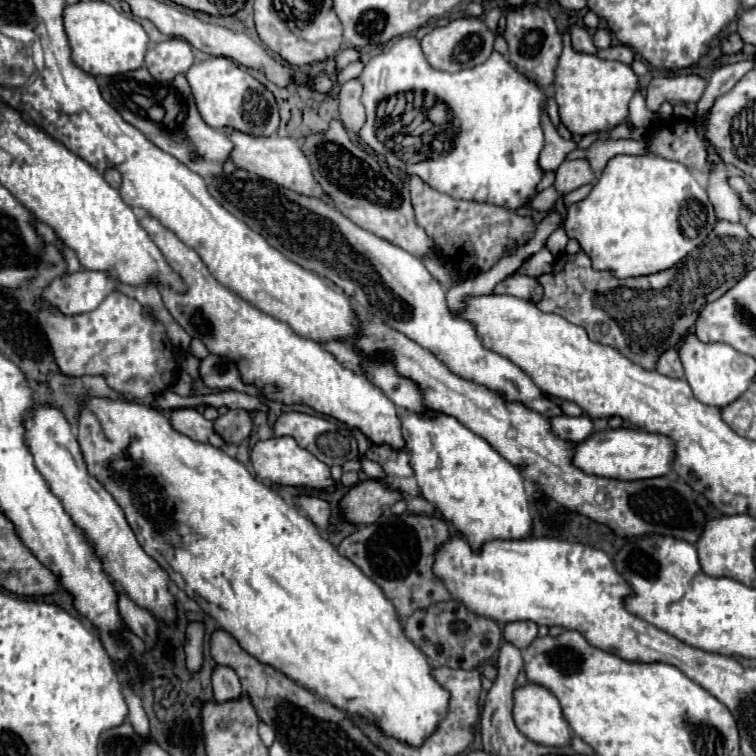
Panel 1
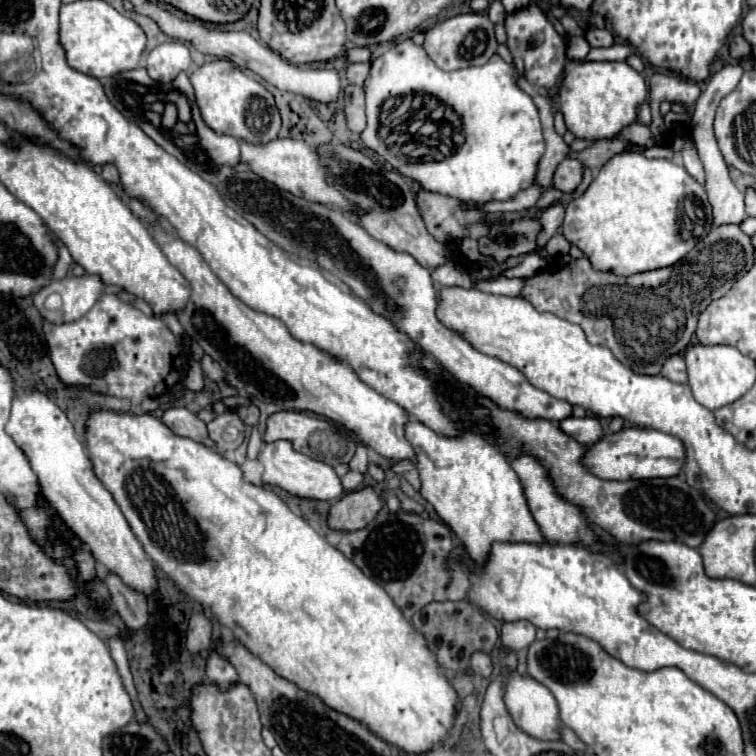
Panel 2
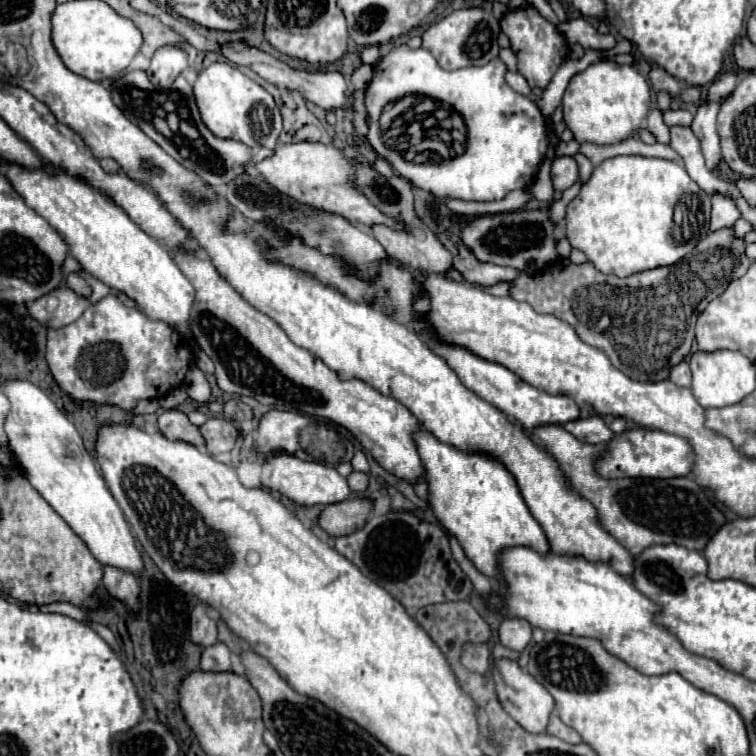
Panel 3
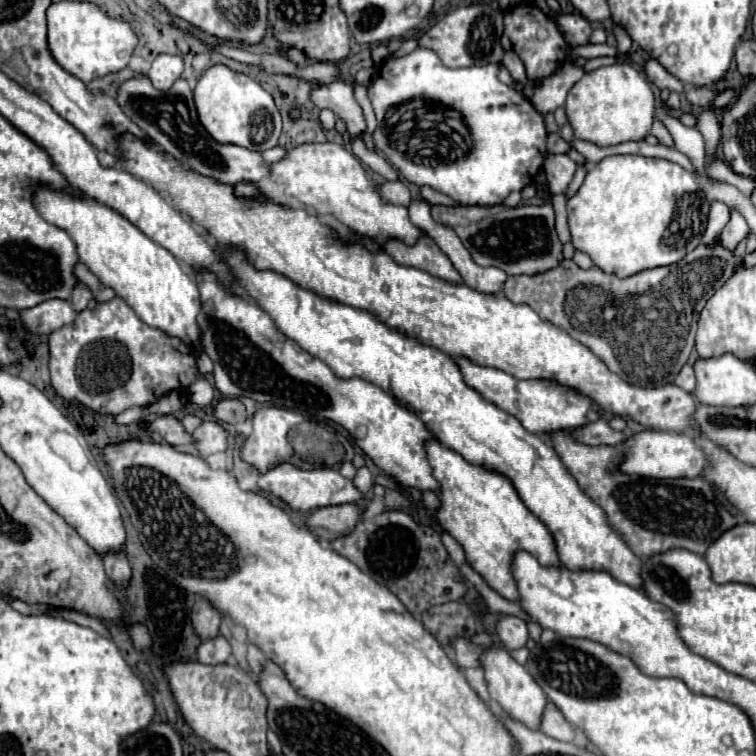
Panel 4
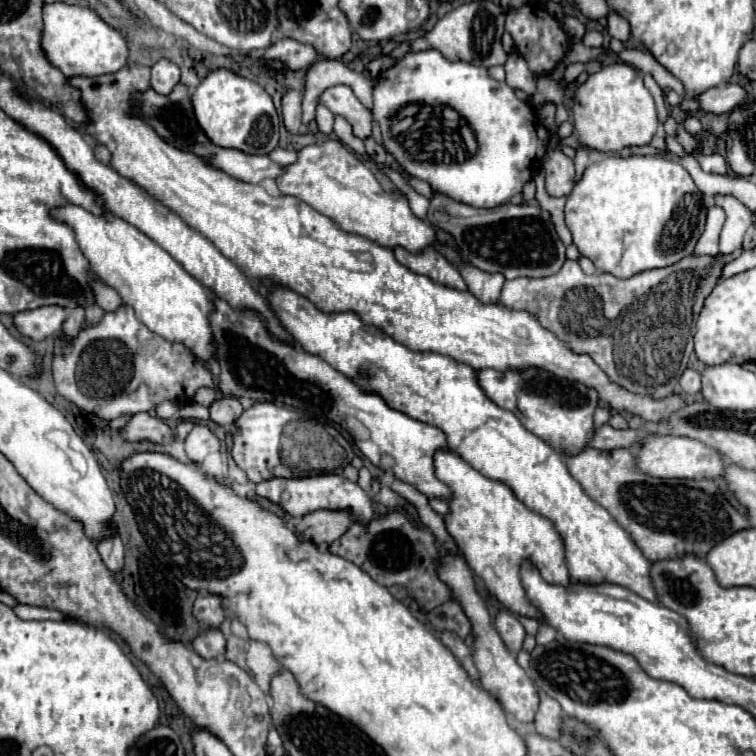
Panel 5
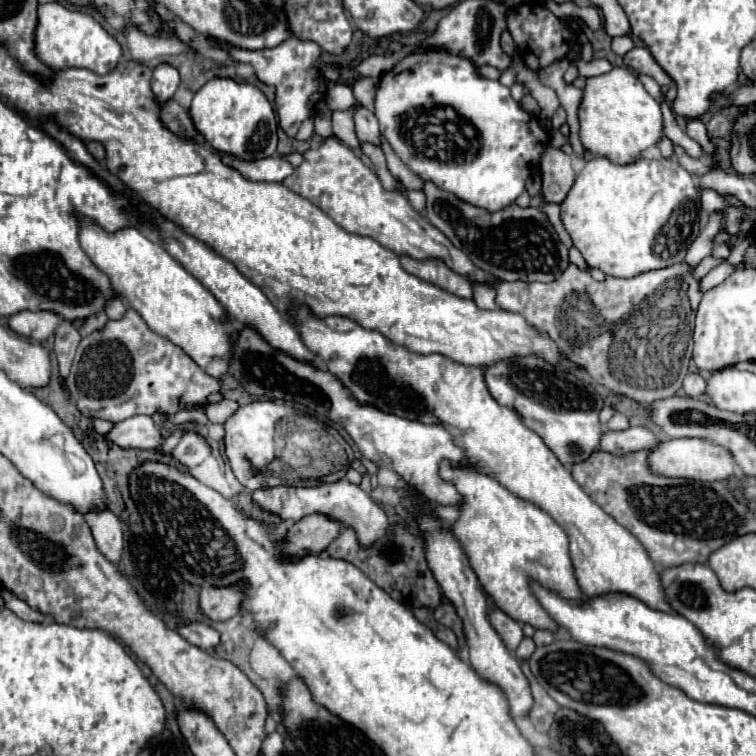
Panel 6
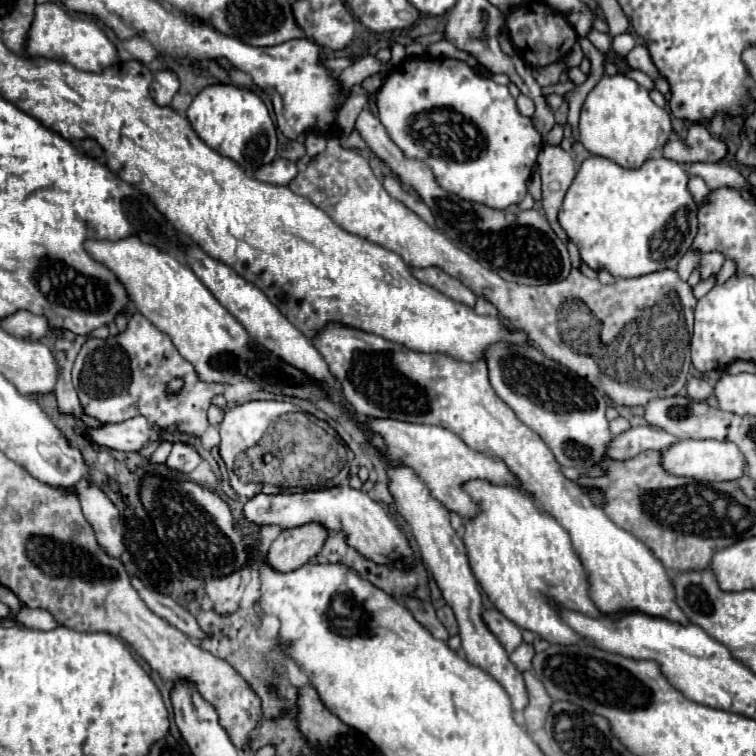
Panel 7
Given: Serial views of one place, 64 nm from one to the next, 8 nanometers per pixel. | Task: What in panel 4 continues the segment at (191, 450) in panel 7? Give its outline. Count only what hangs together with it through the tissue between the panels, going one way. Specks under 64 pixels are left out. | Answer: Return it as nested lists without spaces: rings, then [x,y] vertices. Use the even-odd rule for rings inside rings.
[[[206,420],[194,430],[194,438],[198,442],[200,456],[210,456],[216,452],[224,452],[228,448],[228,432],[212,420]]]

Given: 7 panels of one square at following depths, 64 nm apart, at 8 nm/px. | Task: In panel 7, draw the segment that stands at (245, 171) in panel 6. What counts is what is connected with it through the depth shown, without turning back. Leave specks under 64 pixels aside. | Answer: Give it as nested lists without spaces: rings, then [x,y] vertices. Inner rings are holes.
[[[276,158],[272,160],[272,164],[264,164],[254,172],[256,180],[262,182],[270,182],[270,184],[288,184],[294,176],[298,174],[298,166],[292,160],[284,160],[284,158]]]

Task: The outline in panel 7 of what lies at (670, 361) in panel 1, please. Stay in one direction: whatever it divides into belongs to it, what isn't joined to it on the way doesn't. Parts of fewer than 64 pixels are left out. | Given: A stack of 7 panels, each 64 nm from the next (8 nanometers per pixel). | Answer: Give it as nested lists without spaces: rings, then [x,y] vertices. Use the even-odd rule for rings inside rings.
[[[692,376],[688,382],[686,382],[686,390],[688,390],[688,396],[696,402],[702,402],[706,398],[712,396],[712,384],[704,378],[698,378],[698,376]]]

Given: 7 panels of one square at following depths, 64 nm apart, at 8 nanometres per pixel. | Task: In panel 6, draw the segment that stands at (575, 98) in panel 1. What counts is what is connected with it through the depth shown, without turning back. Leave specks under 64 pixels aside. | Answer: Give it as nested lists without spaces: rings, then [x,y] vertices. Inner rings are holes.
[[[614,66],[610,72],[588,78],[578,108],[580,140],[592,154],[602,154],[618,164],[640,158],[644,150],[662,138],[662,112],[658,102],[644,90],[638,76],[628,68]]]

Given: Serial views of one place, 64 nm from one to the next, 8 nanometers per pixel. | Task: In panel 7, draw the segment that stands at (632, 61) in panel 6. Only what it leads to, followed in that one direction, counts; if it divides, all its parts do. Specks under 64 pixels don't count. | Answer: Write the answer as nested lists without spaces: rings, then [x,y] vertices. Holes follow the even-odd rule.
[[[636,46],[636,48],[632,48],[632,52],[626,56],[626,62],[628,62],[630,68],[646,72],[653,80],[661,77],[652,62],[652,58],[650,58],[650,54],[648,54],[648,50],[646,50],[646,46]]]

